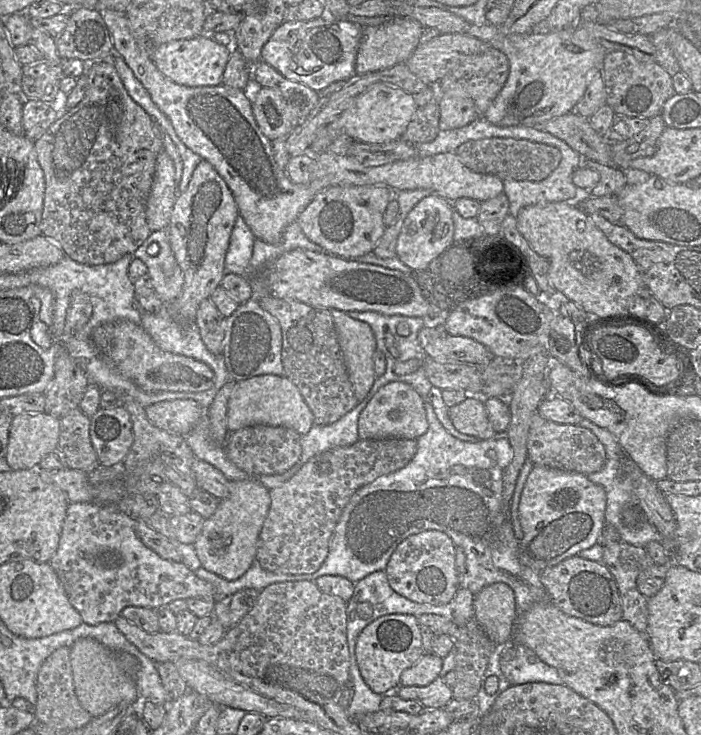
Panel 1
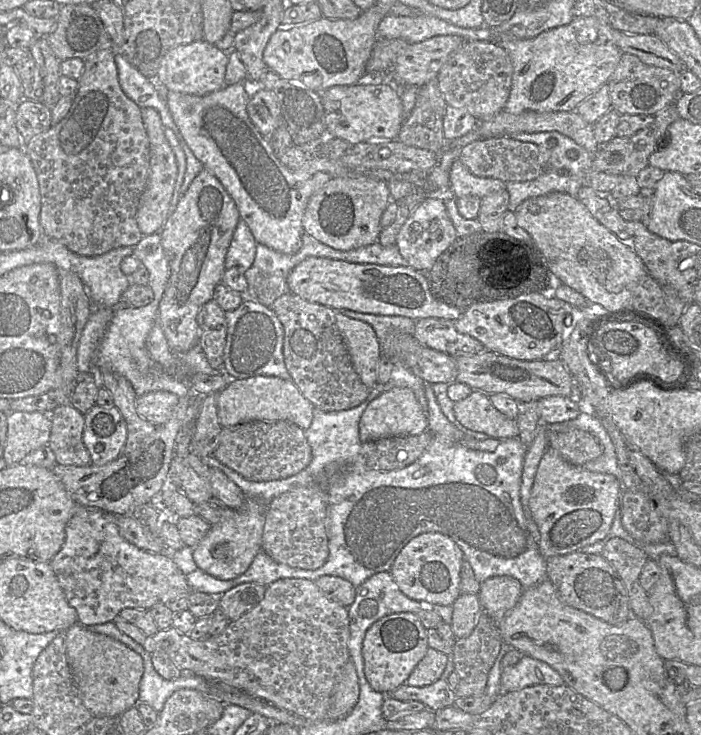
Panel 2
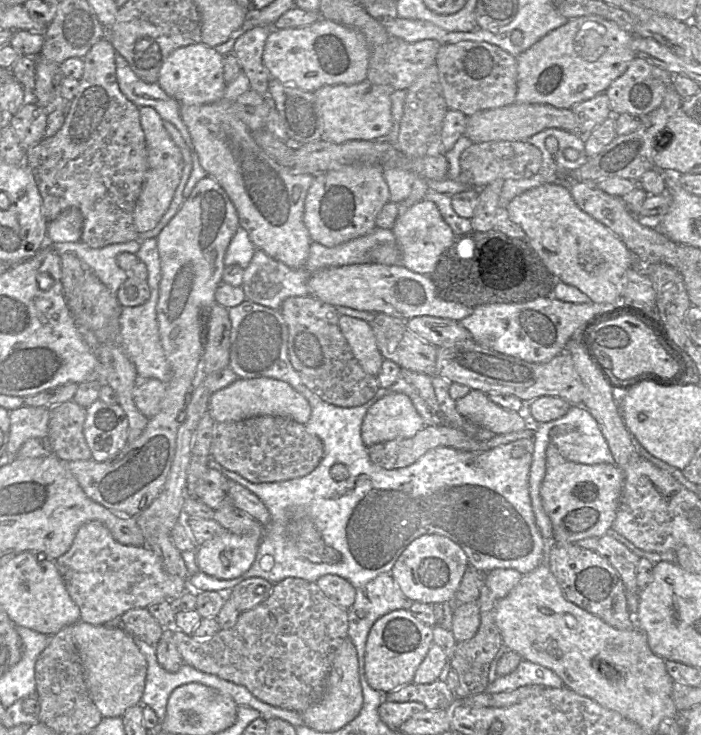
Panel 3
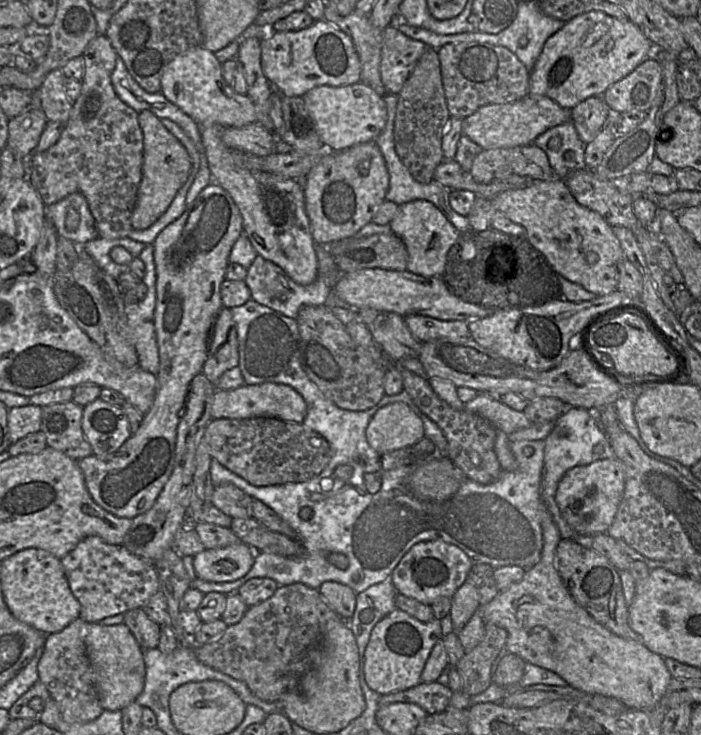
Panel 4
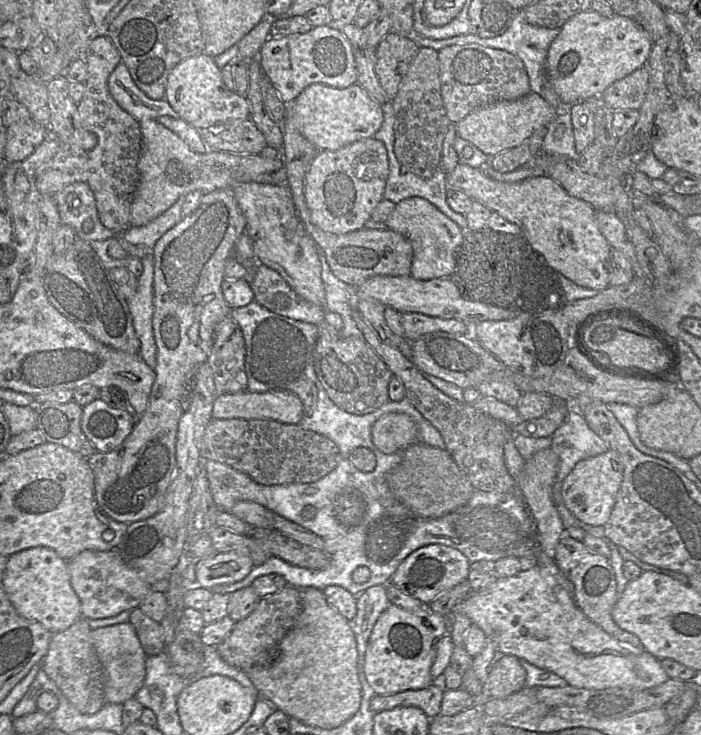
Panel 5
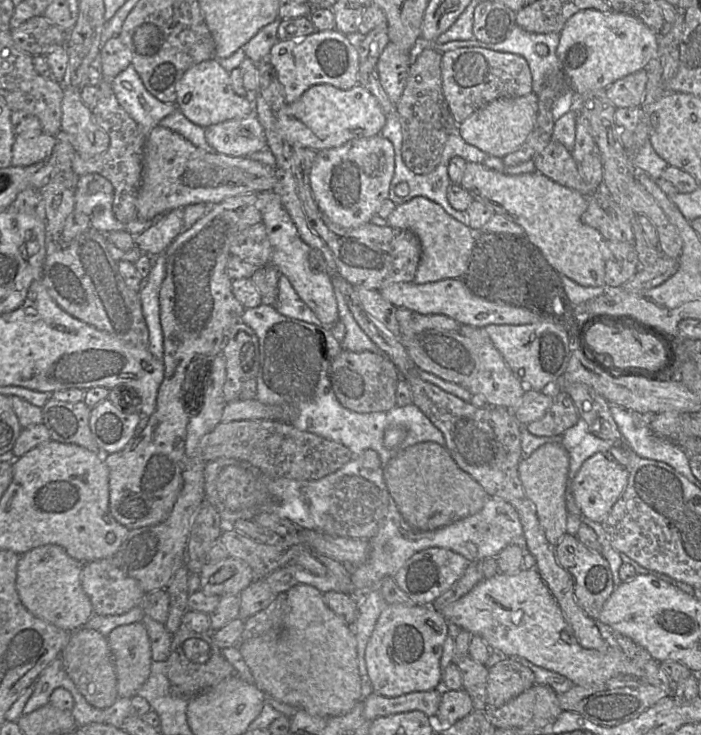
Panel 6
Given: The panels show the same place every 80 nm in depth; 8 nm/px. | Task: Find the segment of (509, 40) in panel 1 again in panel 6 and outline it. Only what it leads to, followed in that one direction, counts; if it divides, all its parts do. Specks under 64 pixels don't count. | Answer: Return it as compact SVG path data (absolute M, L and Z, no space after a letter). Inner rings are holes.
M592 8L573 14L566 21L559 35L560 40L556 53L563 64L564 73L570 86L578 95L588 90L605 89L616 80L645 68L657 54L659 38L658 34L634 16L612 10L601 12Z

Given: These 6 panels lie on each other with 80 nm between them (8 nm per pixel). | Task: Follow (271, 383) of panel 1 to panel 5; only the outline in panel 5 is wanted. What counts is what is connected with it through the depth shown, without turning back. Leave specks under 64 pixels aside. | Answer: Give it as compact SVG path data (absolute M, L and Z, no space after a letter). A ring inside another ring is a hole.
M287 391L225 392L216 397L212 417L269 419L285 424L299 424L303 417L303 404L297 395Z

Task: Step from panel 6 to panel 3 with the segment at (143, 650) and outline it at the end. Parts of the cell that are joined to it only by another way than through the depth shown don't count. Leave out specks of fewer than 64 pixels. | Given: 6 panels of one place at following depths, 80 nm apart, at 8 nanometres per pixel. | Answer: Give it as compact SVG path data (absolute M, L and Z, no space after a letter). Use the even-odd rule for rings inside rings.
M78 621L73 625L73 637L81 657L89 695L102 717L122 717L125 711L141 704L147 661L134 642L134 636L121 625L92 625Z

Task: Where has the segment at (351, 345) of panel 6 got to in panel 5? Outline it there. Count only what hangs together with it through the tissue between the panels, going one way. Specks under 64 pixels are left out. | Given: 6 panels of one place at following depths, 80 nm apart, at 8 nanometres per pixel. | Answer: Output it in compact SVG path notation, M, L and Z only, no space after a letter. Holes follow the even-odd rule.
M316 244L316 251L321 262L321 277L325 287L326 311L339 314L343 320L343 329L340 334L343 337L364 339L354 318L353 310L357 308L357 298L354 296L354 288L340 280L330 268L323 249Z

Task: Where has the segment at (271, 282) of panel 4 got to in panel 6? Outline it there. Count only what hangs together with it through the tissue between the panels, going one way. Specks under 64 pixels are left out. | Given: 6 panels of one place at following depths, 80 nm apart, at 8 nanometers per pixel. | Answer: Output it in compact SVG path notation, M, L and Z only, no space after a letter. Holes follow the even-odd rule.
M281 273L278 281L278 296L274 307L284 316L322 327L318 317L298 296L289 279Z

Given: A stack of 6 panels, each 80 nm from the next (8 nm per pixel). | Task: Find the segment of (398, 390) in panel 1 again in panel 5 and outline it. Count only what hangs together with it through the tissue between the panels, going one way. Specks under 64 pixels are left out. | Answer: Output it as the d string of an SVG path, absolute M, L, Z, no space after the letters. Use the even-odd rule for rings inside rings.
M387 413L374 423L371 435L374 445L380 452L395 454L416 443L418 428L407 414Z

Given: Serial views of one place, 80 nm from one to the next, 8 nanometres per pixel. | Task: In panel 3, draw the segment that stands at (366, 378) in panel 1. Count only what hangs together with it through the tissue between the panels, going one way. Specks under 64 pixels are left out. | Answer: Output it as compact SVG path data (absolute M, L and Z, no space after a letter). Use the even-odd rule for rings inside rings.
M345 315L339 316L339 327L363 370L377 376L384 360L370 323Z

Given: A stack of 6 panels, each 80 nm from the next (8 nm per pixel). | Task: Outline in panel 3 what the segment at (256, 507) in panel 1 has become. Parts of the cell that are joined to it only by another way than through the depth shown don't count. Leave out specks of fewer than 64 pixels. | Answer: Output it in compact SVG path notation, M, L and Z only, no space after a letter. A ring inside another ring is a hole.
M225 531L198 546L199 570L217 579L234 579L253 564L262 536Z

